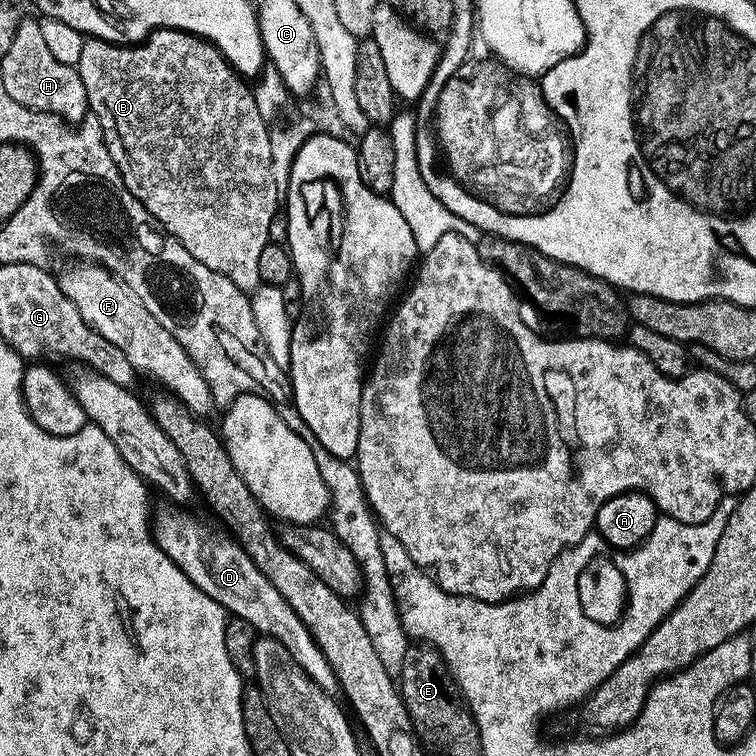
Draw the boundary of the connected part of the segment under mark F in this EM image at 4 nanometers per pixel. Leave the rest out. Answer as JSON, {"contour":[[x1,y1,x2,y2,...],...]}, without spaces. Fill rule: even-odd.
{"contour":[[72,262,69,268,58,272,58,279,62,294,66,294,66,298,70,298,74,306,78,306,78,314,82,314,84,321,98,334,102,334,106,342,114,342,114,346,118,346,118,350,126,354,130,366,141,377,149,376,150,379,157,380,162,387,169,388,167,391,185,404,193,415,207,417,206,414,213,410,214,403,210,386,206,384,198,366,179,344,179,340,174,338,174,334,146,310,122,281,101,264,91,262]]}

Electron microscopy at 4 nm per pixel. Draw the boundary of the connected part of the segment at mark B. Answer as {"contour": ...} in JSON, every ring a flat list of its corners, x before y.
{"contour":[[159,28,156,32,150,33,146,39,141,40,139,44,131,46,111,44,95,38,85,39,82,46,82,58,78,58,74,67,80,73,82,86,86,86,86,98,91,115,96,116,102,126,104,143,108,145,114,162,120,167,120,172,124,176,124,186,128,192,134,194,134,198,146,201,147,207,151,209,166,207,168,200,164,196,149,198,148,191,176,191,176,197,172,200,172,204,176,208,165,210,165,220,164,224,162,223,163,231,172,238,184,236,183,246,203,267,208,267,213,273,219,273,221,277,227,277,234,286,240,288,244,293,255,292,257,288,261,287,258,278,258,258,262,255,262,246,266,246,270,242,271,236,268,235,272,232,272,219,276,216,278,197,275,192,273,175,270,174,270,126,258,114,253,89,237,75,232,65,225,60,214,45,208,43,207,40,201,40,198,36,193,36,191,32,183,32,177,28]]}

